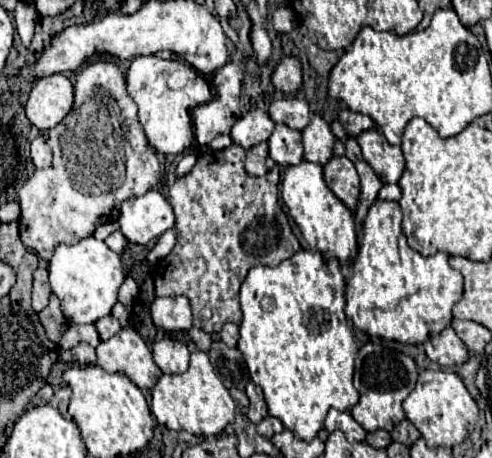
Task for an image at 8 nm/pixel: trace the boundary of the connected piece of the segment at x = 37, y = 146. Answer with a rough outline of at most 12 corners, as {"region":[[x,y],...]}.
{"region":[[43,136],[31,142],[31,160],[35,168],[51,164],[51,148]]}

